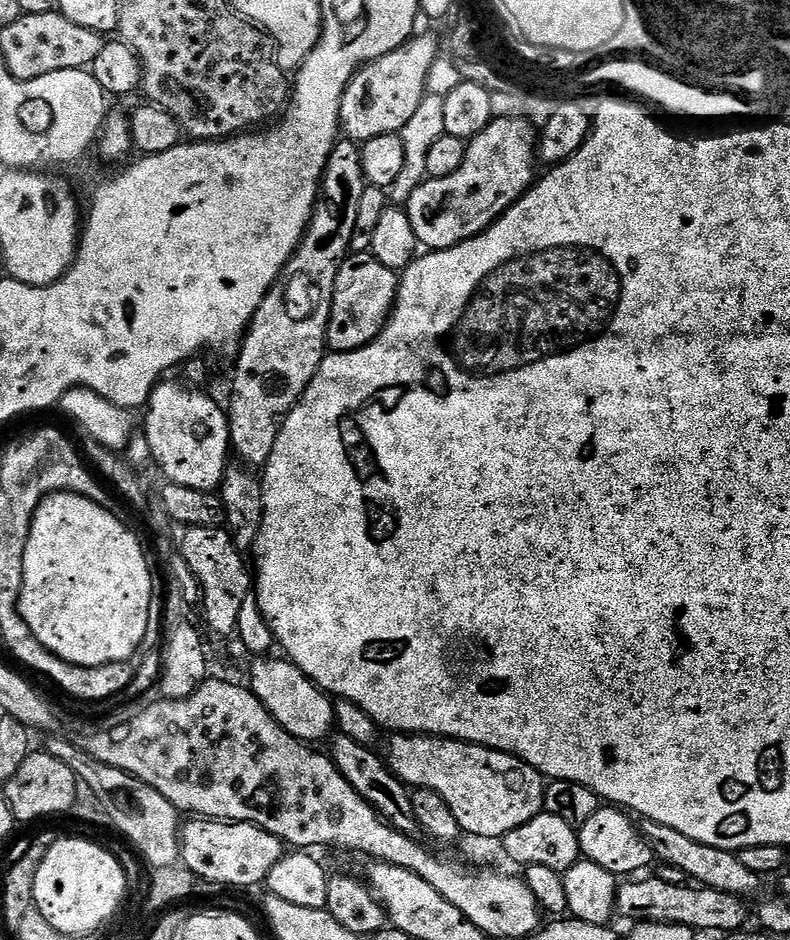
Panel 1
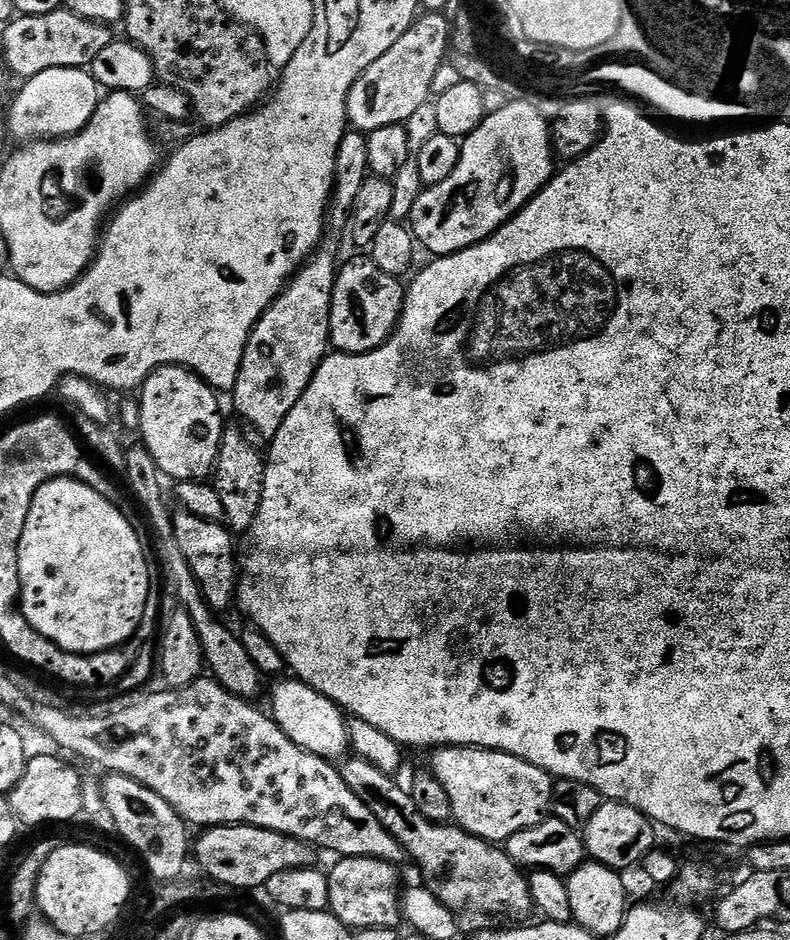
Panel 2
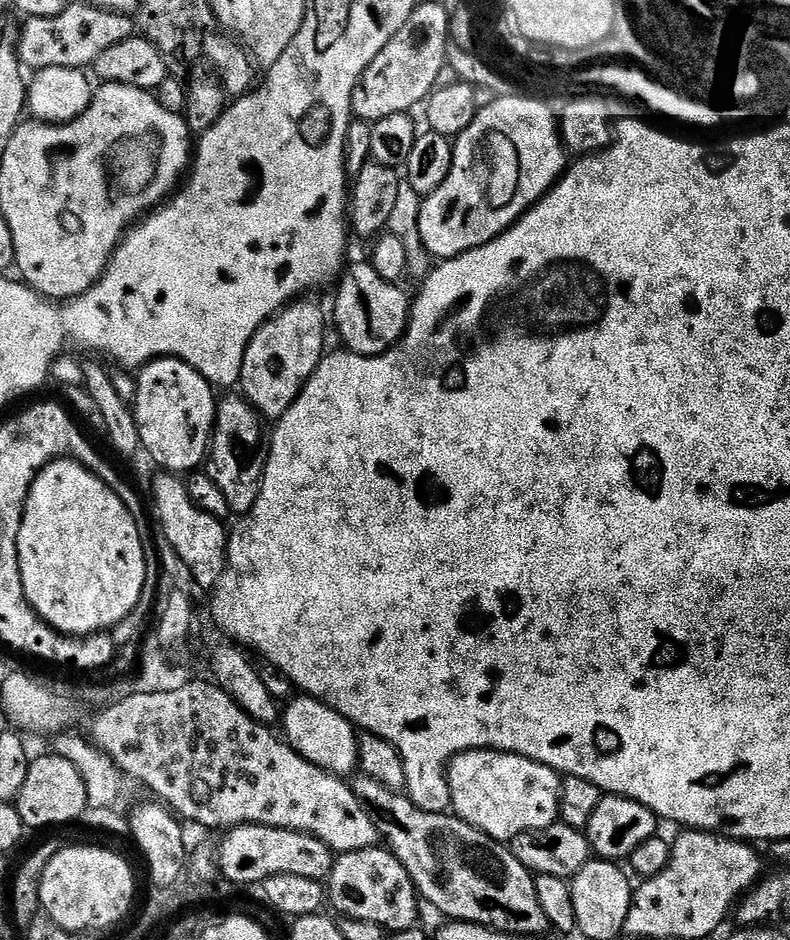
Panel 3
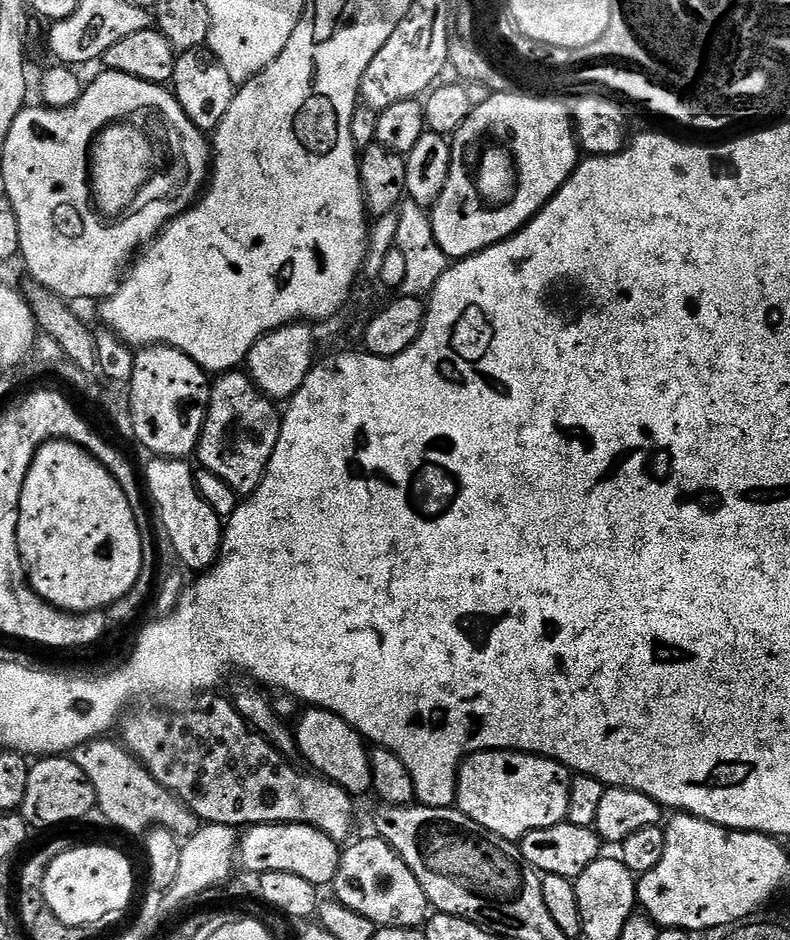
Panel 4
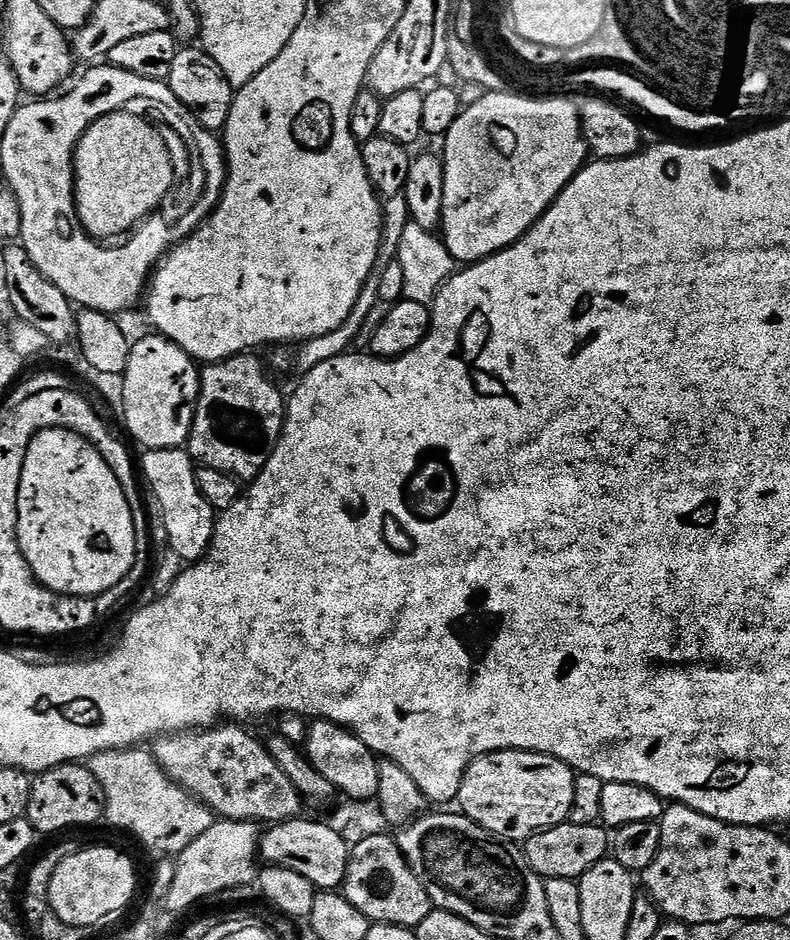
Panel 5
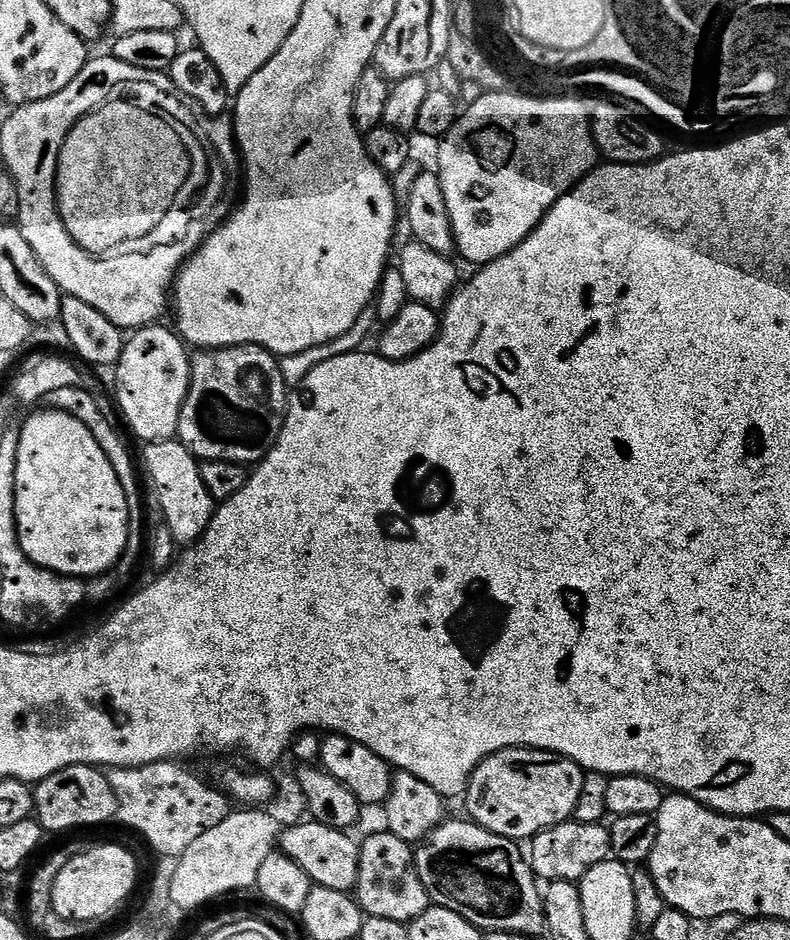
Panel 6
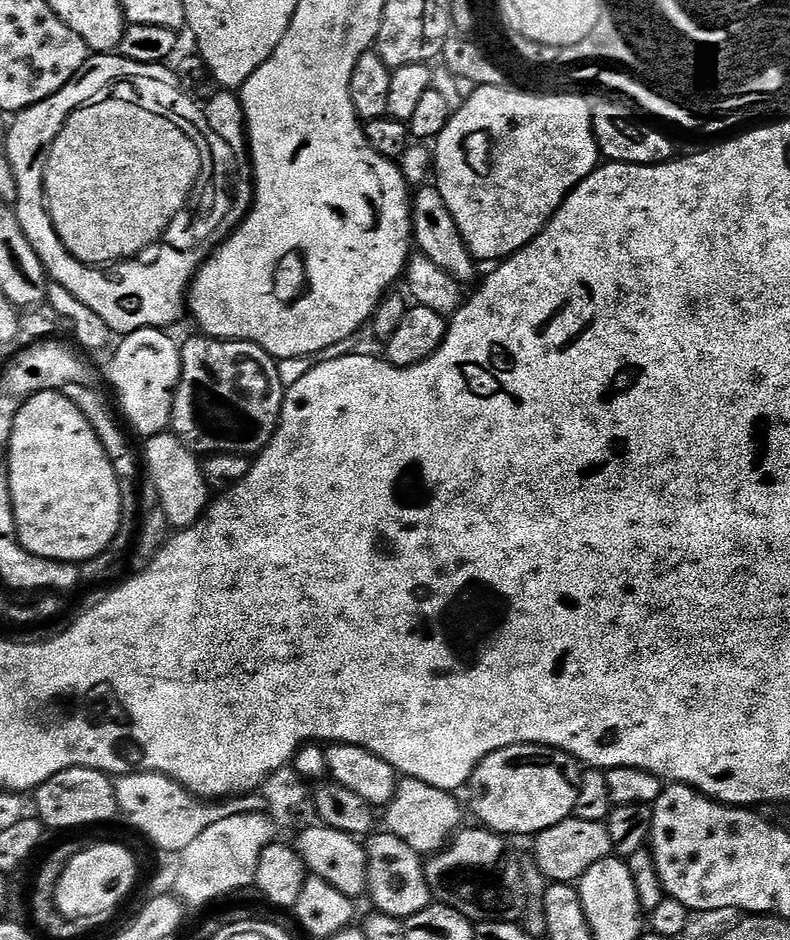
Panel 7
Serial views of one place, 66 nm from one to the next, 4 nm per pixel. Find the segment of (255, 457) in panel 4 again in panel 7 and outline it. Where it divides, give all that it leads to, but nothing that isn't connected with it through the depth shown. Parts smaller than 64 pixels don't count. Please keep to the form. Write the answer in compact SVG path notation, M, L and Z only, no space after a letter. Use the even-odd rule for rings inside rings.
M195 334L188 341L180 344L180 381L174 394L174 406L172 407L171 431L180 437L182 443L188 445L197 454L215 454L217 452L237 452L240 456L255 457L270 443L276 433L276 427L280 425L280 411L284 405L285 386L279 378L278 361L266 354L262 346L251 344L249 340L219 340L213 336Z

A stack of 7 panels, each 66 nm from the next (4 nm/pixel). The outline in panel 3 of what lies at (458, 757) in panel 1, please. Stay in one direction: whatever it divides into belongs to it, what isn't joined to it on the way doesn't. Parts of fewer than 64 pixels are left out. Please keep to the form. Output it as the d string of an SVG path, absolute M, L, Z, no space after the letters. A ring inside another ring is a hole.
M461 752L448 766L451 811L490 838L510 842L518 834L542 830L560 820L561 773L517 752Z

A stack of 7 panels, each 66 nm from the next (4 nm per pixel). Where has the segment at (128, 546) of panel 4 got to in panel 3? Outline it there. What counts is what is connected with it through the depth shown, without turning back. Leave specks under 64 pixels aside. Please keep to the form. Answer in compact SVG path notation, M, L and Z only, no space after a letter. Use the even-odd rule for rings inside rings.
M62 459L52 460L34 478L30 486L30 494L24 503L22 514L22 530L18 530L18 561L21 563L22 588L28 604L37 615L50 627L69 637L84 637L94 635L96 632L108 632L116 624L122 623L131 614L139 599L142 598L143 587L146 584L147 562L143 556L142 528L130 510L123 504L122 498L118 496L97 476L93 469L79 464L77 460Z

